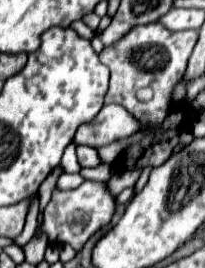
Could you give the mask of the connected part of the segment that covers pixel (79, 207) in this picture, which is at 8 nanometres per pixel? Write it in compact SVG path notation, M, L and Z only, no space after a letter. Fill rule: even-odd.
M84 181L74 191L54 189L52 199L50 199L48 207L44 209L44 223L42 223L40 229L50 237L50 243L70 243L76 251L80 251L86 241L68 241L68 239L76 239L80 233L86 231L84 227L104 227L104 225L108 225L114 211L116 211L116 197L106 189L106 183ZM46 223L50 223L50 225L46 225ZM72 227L78 227L78 229L72 229Z

